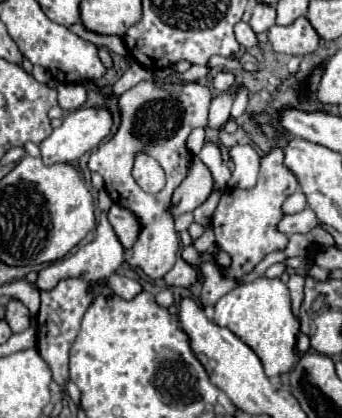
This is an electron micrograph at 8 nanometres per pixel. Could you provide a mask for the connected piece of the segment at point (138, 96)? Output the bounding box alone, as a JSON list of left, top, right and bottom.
[89,80,211,278]

